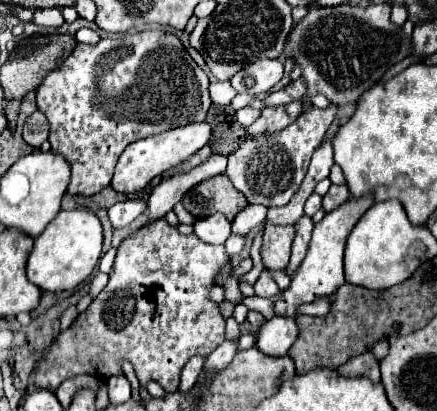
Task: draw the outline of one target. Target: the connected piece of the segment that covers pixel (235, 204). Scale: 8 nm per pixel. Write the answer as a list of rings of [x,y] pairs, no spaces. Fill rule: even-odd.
[[[220,174],[200,182],[190,192],[186,192],[182,204],[196,218],[206,218],[214,212],[222,212],[232,222],[234,216],[248,206],[248,200],[232,186],[226,174]]]

